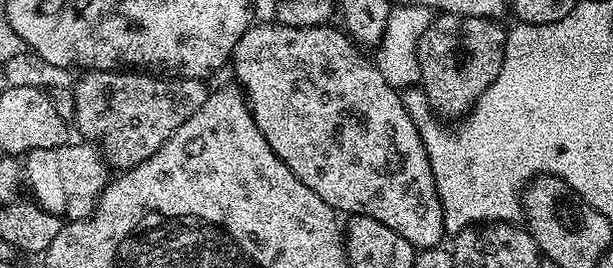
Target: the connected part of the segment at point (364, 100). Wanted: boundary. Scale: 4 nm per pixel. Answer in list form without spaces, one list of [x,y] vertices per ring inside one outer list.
[[[273,20],[271,21],[266,21],[263,25],[258,25],[258,23],[251,24],[250,28],[244,31],[240,43],[236,43],[232,58],[232,69],[234,65],[234,73],[238,76],[236,78],[237,84],[245,92],[246,104],[250,106],[250,113],[254,116],[256,127],[260,127],[264,139],[268,139],[268,147],[272,147],[272,151],[276,151],[279,159],[291,169],[292,174],[296,175],[301,183],[304,183],[305,186],[310,187],[312,191],[320,195],[320,198],[330,204],[339,214],[353,215],[359,213],[360,215],[368,215],[372,219],[384,223],[384,227],[392,227],[392,231],[404,235],[404,239],[408,239],[408,243],[412,243],[415,250],[432,249],[441,246],[445,232],[442,219],[442,204],[436,191],[436,183],[432,175],[428,151],[422,142],[420,131],[406,111],[406,105],[402,102],[399,90],[394,90],[386,82],[387,74],[379,70],[369,56],[366,58],[361,53],[363,50],[341,28],[335,27],[333,29],[333,24],[313,25],[312,27],[301,29],[300,27],[292,27],[291,25],[283,25],[275,23]]]

